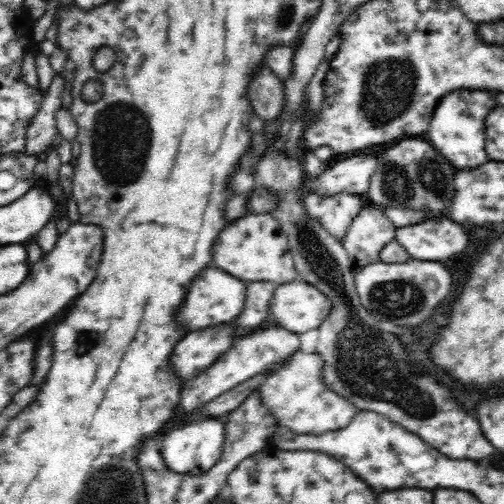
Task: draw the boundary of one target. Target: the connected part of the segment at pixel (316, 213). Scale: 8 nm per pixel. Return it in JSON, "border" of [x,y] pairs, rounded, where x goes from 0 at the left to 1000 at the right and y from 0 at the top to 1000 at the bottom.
{"border":[[[679,381],[655,393],[629,385],[605,387],[601,409],[611,433],[625,437],[655,468],[679,482],[679,472],[694,456],[698,437],[728,405],[724,389],[698,389]]]}

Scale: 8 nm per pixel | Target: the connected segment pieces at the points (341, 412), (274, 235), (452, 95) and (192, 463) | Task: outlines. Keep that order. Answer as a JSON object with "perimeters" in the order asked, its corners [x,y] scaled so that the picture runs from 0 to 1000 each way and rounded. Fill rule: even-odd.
{"perimeters":[[[[583,700],[569,716],[546,724],[514,766],[522,798],[554,845],[589,861],[639,861],[683,849],[706,825],[706,810],[679,784],[651,774],[639,754],[641,714],[633,702]]],[[[496,425],[454,438],[425,474],[419,528],[484,560],[563,563],[591,556],[567,462],[540,425]]],[[[905,177],[887,183],[865,210],[849,258],[853,286],[881,308],[897,323],[897,329],[917,333],[940,333],[952,329],[964,317],[960,306],[962,238],[980,214],[992,206],[984,200],[984,183],[968,177]]],[[[401,829],[357,851],[335,851],[315,879],[323,919],[345,938],[369,944],[395,944],[415,937],[444,899],[444,841],[427,829]]]]}

